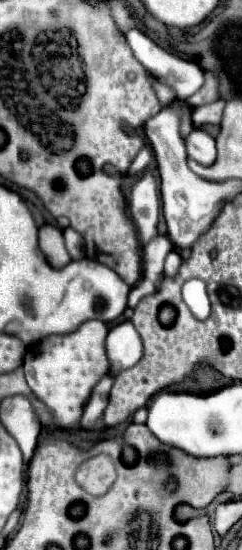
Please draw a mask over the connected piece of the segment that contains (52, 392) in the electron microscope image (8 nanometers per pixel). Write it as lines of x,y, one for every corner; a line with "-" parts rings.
89,320
79,326
73,334
49,336
37,346
31,346
25,354
25,378
31,391
39,400
45,400
53,414
57,428
73,428
83,416
85,402
95,384
109,374
109,360
105,354
105,338
109,326
101,320

